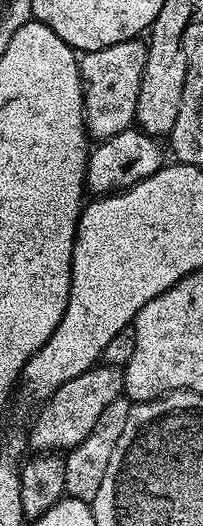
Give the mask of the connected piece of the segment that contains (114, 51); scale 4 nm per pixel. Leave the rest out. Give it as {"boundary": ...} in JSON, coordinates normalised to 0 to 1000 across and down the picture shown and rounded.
{"boundary":[[[690,74],[611,76],[507,95],[424,99],[389,114],[399,179],[419,184],[419,249],[493,270],[660,234],[685,163],[714,133],[719,86]]]}

